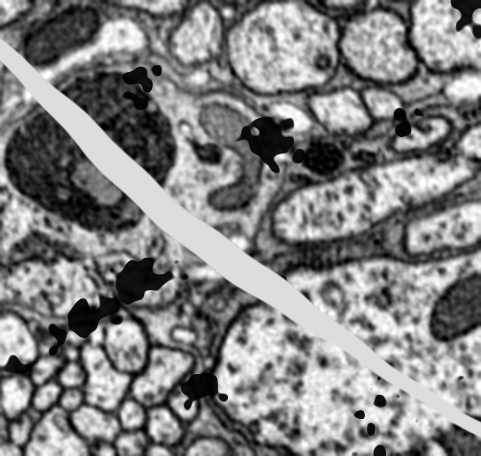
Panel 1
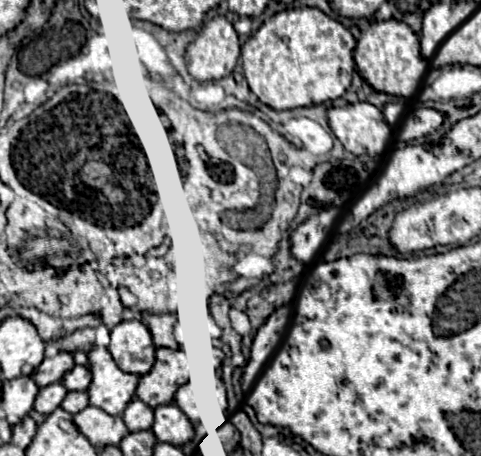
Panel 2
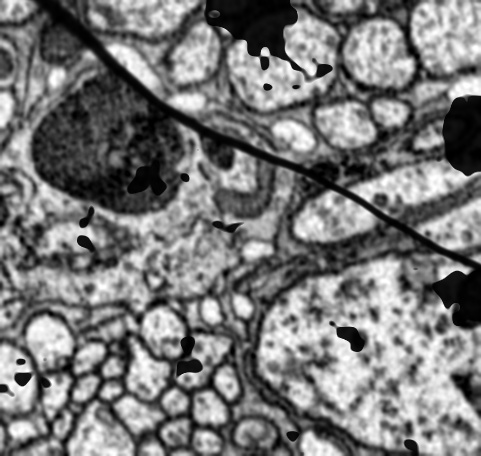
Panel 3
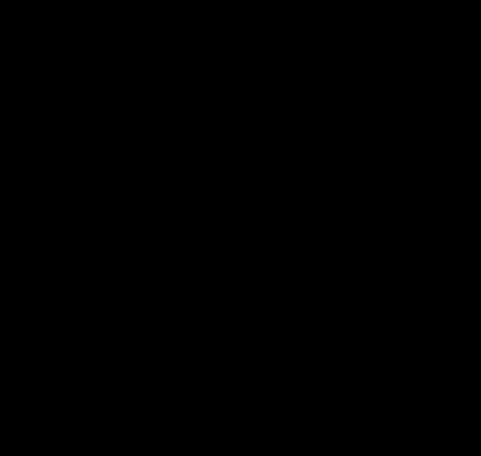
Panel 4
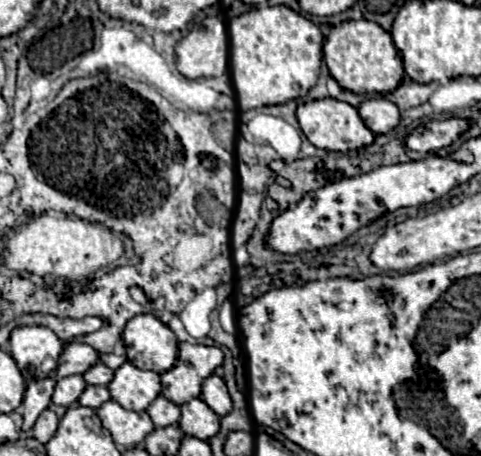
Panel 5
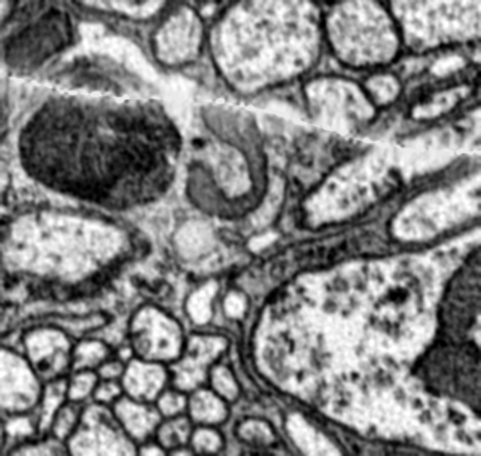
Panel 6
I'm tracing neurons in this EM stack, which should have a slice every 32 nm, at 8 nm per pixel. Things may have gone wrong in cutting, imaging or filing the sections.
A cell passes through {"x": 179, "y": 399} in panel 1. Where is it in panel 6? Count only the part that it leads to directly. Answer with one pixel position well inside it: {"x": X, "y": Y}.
{"x": 223, "y": 382}

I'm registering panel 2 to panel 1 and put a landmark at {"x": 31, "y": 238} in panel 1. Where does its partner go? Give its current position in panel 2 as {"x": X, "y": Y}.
{"x": 39, "y": 236}

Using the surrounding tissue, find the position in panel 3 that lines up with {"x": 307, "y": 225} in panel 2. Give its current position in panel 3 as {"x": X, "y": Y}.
{"x": 301, "y": 207}

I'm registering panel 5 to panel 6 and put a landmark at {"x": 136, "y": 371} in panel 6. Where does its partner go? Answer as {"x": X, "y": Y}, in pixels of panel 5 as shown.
{"x": 128, "y": 380}

